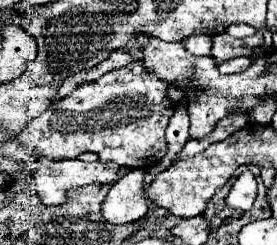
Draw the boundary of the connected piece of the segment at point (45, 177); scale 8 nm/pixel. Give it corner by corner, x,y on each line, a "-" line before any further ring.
65,159
57,163
41,163
37,169
25,169
37,183
37,191
41,193
41,201
45,205
61,205
65,203
65,191
77,185
89,183
107,183
113,185
117,177
119,165
101,163
101,161
81,161
81,159

